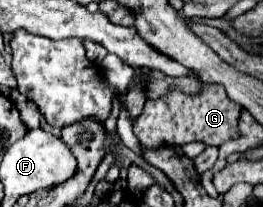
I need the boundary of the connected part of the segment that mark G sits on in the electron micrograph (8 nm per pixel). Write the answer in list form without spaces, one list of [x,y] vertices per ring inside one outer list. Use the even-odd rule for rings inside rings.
[[[201,83],[199,93],[183,93],[175,89],[155,101],[147,101],[143,113],[133,123],[133,133],[143,147],[155,149],[159,145],[181,145],[191,141],[205,141],[207,145],[221,145],[227,139],[233,139],[237,133],[237,121],[241,115],[241,105],[231,101],[219,83]]]

